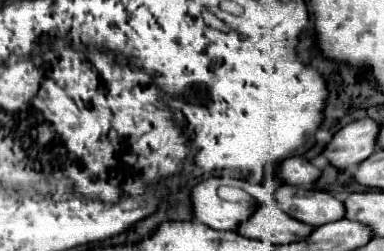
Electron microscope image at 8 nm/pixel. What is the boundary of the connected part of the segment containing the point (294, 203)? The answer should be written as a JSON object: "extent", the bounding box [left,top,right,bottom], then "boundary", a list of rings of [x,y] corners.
{"extent":[274,185,344,227],"boundary":[[[280,185],[274,193],[274,205],[310,227],[320,227],[344,217],[344,203],[330,193],[296,185]]]}

